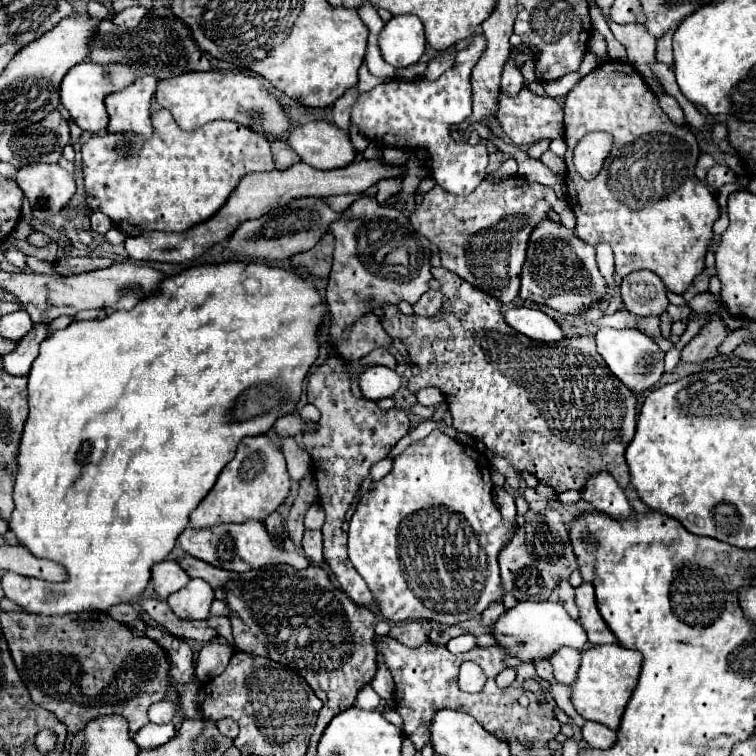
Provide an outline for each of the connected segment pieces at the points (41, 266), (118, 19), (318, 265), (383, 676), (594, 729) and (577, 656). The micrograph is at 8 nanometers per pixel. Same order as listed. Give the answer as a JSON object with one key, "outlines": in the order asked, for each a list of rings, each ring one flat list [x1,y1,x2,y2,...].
{"outlines":[[[31,256,27,258,27,268,31,272,37,272,37,274,55,274,55,270,53,270,51,264,47,264,43,260,37,260,37,258,31,258]],[[133,6,133,8,127,8,127,10,119,12,119,14,115,14,111,20,113,20,113,24,117,24,117,26,135,28,135,26,141,24,141,20,145,18,145,14,147,14,147,8,145,8,145,6]],[[325,234,319,244,315,248,311,248,309,252,303,252,303,254,297,254,291,258,291,266,295,270,301,270,301,272,309,272,311,276,317,276,317,278,323,278,329,274,331,270,331,262,333,262,333,234]],[[379,664,379,670,371,682,373,690,387,702,393,700,393,690,395,690,395,684,393,684,393,676,389,674,389,668,385,664]],[[585,722,583,726,583,738,591,748,599,748,599,750,607,750,609,746,613,746,613,742,617,740,617,734,613,730,609,730,603,724,597,722]],[[561,648,555,656,551,656,549,662,555,670,557,682,571,686,573,678,577,678,577,666,581,664,581,652,573,648]]]}

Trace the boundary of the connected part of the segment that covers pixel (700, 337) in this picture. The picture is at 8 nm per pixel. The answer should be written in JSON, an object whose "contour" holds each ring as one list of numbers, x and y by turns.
{"contour":[[713,316,709,324,705,324,699,334,683,348,681,360,683,362,705,362,713,360,719,354,719,346,727,338,729,330,721,322,719,316]]}

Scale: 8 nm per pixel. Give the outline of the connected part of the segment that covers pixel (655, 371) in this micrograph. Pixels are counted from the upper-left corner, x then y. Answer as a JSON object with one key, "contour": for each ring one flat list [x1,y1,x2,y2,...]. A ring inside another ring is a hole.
{"contour":[[599,328,597,332,597,352,607,362,609,370,637,396,651,390,655,386,663,372,665,372,665,352,643,332,639,330,615,330,615,328]]}

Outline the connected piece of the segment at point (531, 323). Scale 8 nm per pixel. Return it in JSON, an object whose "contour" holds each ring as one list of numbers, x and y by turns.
{"contour":[[523,306,511,308,505,312,505,320,513,330,517,330,533,340,541,340,541,342,563,340,563,330,559,328,559,324,541,310,523,308]]}

